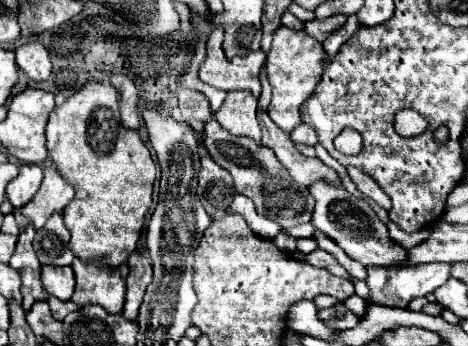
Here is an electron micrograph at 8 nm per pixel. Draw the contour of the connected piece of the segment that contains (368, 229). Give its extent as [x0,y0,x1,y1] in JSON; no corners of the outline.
[308,180,430,266]

